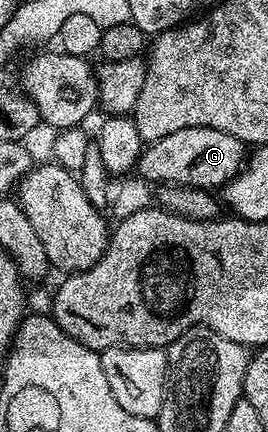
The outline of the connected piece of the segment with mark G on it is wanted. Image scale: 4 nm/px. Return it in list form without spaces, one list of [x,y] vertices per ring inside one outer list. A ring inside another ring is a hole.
[[[192,126],[179,128],[179,132],[163,136],[163,140],[148,143],[141,151],[141,159],[135,170],[150,184],[176,184],[210,191],[213,186],[228,186],[231,179],[241,172],[246,161],[246,143],[231,136],[231,132],[219,132],[219,128]]]

